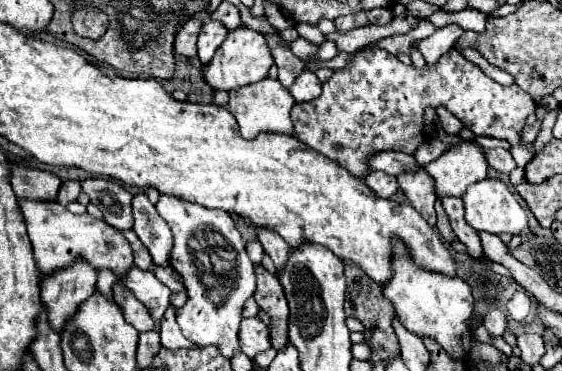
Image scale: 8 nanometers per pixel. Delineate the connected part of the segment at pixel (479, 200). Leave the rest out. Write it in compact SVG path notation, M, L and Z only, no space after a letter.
M487 177L487 179L471 185L467 189L467 193L463 195L463 203L465 203L465 221L477 231L487 231L493 235L501 235L501 233L515 235L527 227L527 215L525 215L523 207L513 197L513 193L507 189L507 185L499 179Z

